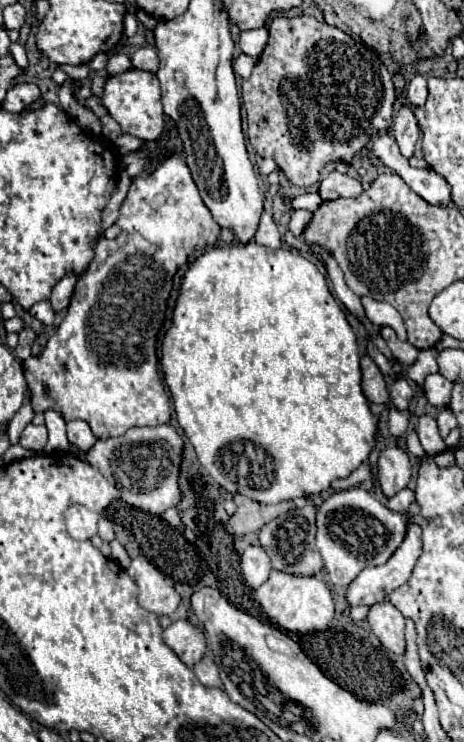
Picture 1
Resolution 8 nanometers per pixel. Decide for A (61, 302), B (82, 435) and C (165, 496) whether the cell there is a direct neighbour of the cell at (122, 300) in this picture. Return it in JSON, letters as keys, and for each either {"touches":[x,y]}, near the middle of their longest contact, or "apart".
{"A":{"touches":[73,291]},"B":{"touches":[86,423]},"C":{"touches":[133,427]}}

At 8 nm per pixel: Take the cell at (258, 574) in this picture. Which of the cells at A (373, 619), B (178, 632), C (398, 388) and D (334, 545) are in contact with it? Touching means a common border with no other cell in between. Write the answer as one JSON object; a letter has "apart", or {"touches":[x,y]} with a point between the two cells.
{"A":"apart","B":"apart","C":"apart","D":"apart"}

